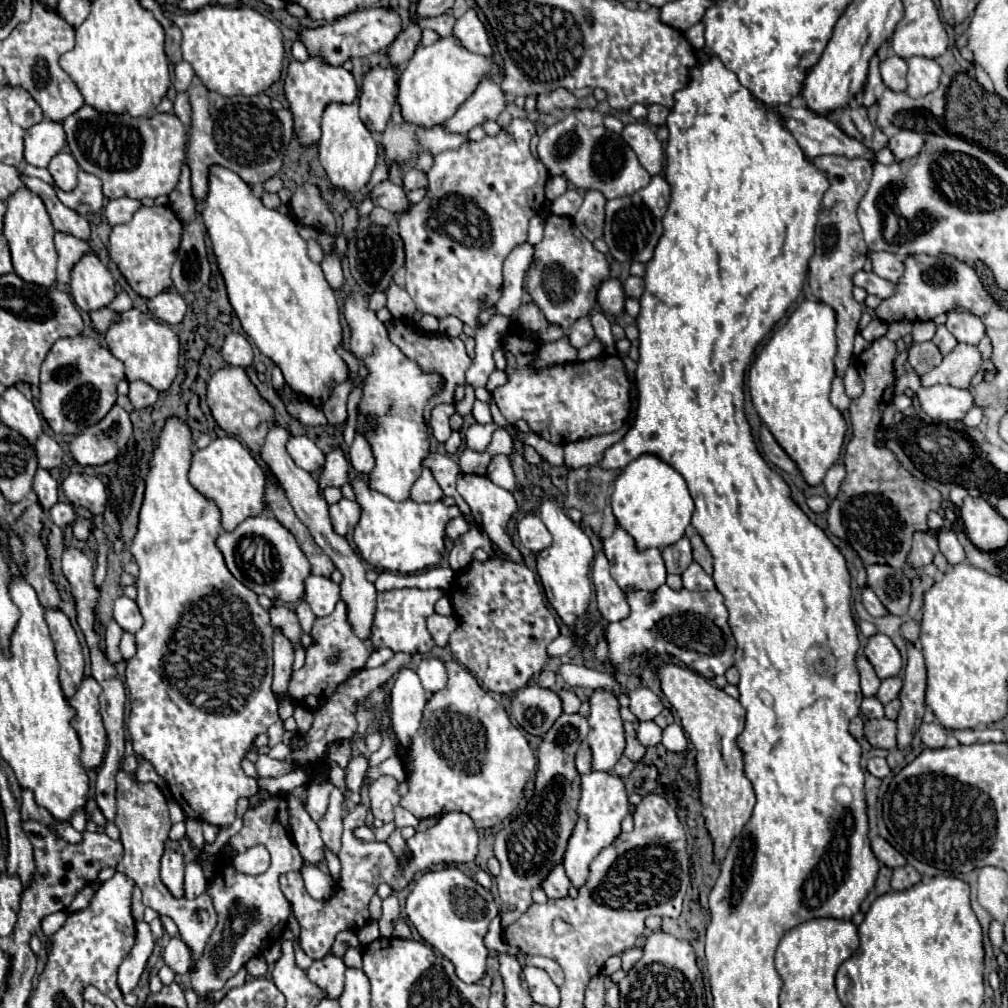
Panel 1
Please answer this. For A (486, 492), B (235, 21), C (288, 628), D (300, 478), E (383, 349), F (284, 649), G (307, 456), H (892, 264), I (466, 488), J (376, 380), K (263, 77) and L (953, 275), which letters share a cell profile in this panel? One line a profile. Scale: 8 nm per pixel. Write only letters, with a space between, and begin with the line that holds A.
A I
B K
C
D
E J
F
G
H
L

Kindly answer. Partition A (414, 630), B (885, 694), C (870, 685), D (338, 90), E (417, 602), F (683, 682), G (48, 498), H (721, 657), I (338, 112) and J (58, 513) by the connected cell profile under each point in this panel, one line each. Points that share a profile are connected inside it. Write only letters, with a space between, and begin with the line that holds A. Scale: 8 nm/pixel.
A E
B
C
D
F
G
H
I
J

